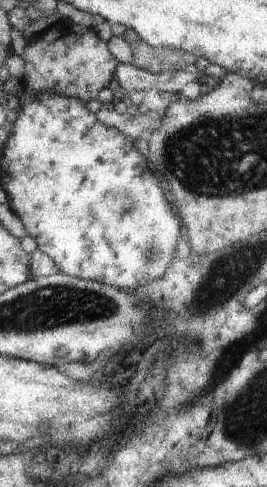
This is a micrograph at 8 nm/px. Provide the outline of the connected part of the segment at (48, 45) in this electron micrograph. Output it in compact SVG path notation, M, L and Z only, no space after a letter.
M62 19L32 38L24 47L23 79L29 91L50 91L56 95L70 95L84 103L99 99L101 91L116 77L120 61L108 49L108 42L98 37L93 28Z

